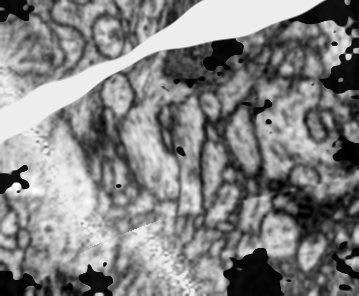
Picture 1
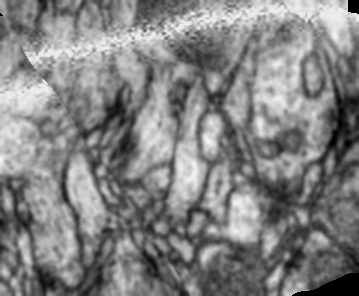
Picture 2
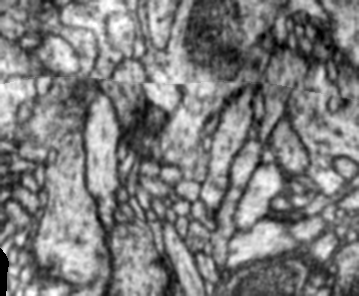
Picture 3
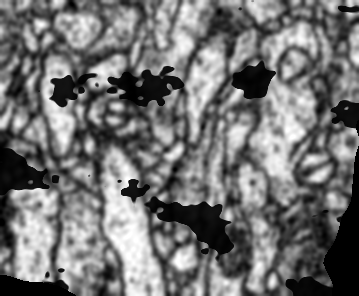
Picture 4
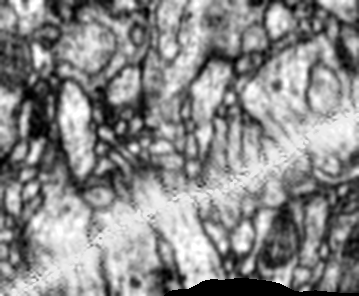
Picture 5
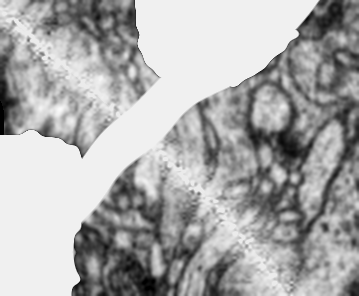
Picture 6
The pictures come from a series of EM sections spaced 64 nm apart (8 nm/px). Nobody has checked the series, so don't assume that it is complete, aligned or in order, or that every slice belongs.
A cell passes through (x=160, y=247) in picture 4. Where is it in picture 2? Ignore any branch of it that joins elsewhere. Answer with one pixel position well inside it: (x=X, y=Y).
(x=185, y=249)

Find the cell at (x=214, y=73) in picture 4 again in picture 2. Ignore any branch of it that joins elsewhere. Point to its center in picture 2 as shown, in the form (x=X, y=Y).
(x=191, y=170)

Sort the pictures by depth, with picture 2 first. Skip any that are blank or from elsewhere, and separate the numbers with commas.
2, 1, 3, 6, 5, 4

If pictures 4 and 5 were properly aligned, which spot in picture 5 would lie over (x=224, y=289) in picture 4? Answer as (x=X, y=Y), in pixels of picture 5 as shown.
(x=279, y=268)

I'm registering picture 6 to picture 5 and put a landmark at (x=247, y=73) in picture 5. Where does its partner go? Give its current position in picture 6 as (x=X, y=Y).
(x=117, y=56)

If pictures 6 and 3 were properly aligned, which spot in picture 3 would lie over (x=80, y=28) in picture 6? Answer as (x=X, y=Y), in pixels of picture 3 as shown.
(x=280, y=52)

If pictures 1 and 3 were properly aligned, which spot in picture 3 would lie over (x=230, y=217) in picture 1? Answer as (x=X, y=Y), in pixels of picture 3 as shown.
(x=220, y=219)

